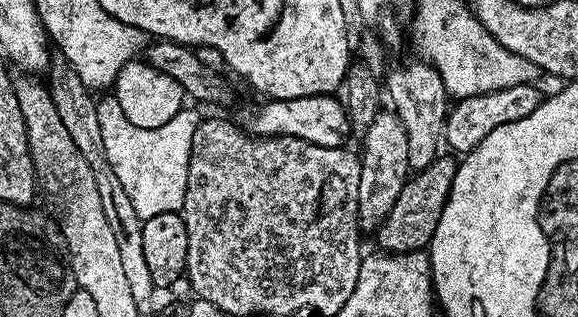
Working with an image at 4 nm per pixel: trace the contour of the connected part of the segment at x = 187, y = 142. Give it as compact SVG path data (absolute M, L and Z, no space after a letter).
M113 94L104 95L104 100L97 103L97 122L101 126L101 139L105 142L105 158L109 158L109 166L121 178L121 186L125 186L125 194L133 202L133 210L137 210L139 219L144 221L157 214L179 212L185 202L187 193L187 175L189 174L189 154L193 146L193 130L197 130L201 119L191 106L185 106L172 120L165 122L160 128L142 128L133 126L129 118L121 110L121 102Z

